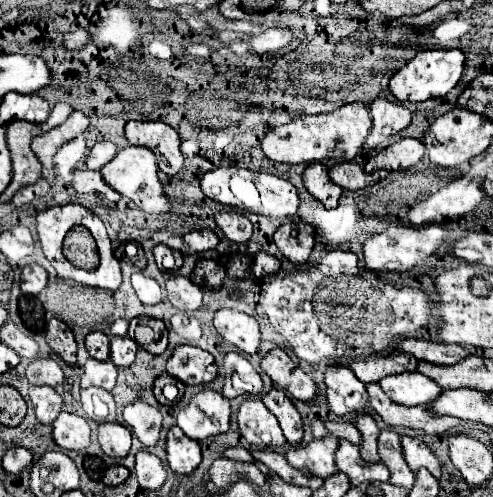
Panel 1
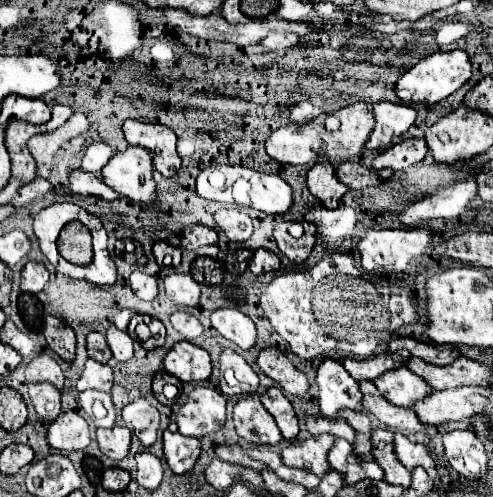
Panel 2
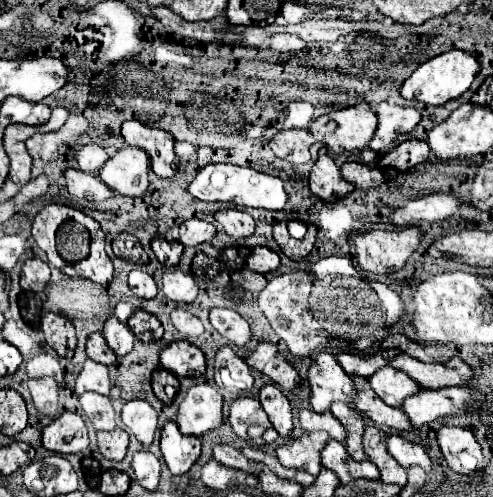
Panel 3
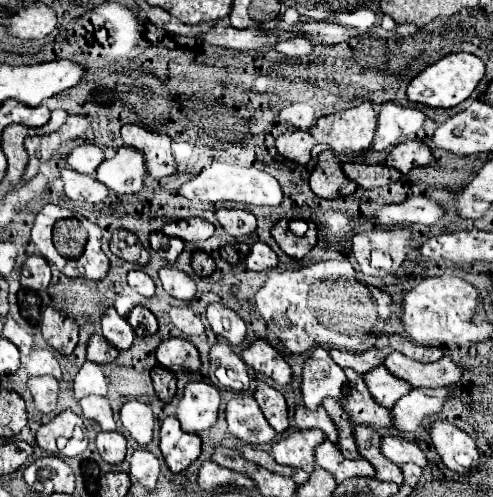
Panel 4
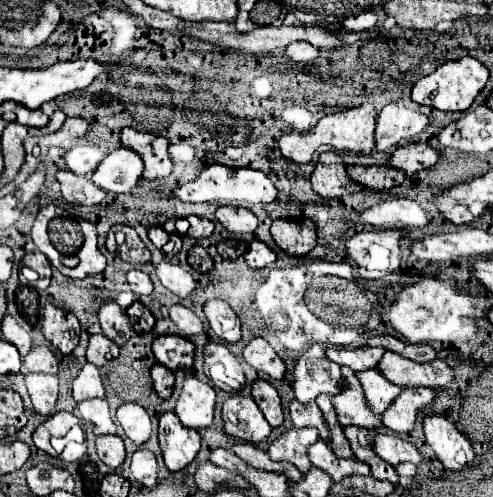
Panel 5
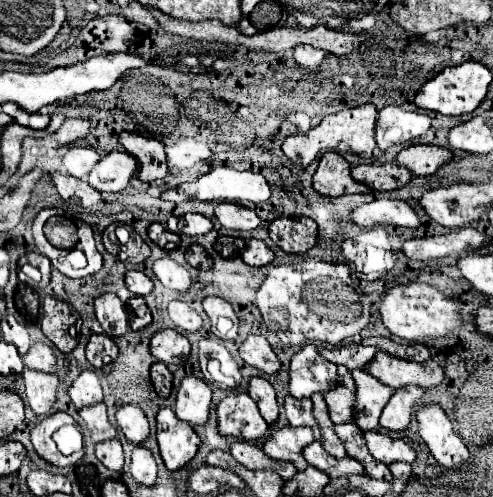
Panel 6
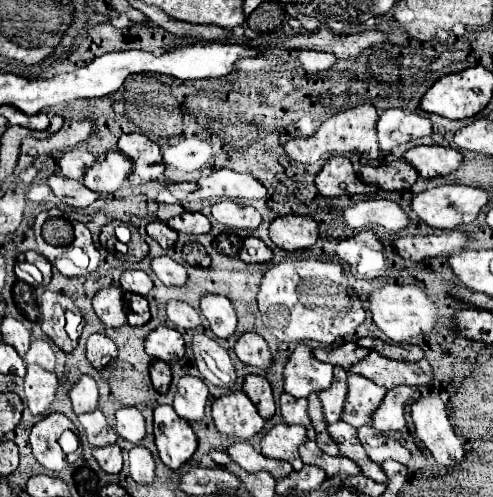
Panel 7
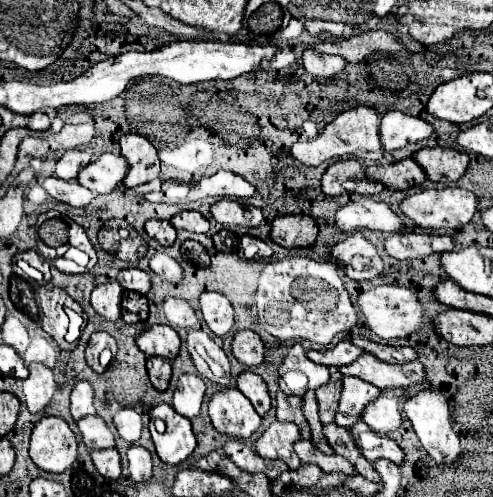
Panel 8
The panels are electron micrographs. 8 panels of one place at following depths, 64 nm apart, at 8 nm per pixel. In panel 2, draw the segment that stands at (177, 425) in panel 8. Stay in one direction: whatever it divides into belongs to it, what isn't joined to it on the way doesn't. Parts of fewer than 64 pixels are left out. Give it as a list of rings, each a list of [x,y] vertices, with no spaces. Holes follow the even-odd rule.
[[[174,422],[168,424],[162,436],[164,436],[164,458],[170,470],[174,474],[190,472],[200,456],[200,440],[182,436]]]

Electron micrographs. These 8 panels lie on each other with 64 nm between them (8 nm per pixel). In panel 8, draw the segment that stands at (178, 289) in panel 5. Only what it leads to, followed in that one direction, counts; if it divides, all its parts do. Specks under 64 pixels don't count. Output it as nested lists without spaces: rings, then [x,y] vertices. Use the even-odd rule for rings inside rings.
[[[158,252],[158,254],[154,254],[150,258],[150,270],[154,274],[158,274],[166,282],[180,282],[182,280],[180,264],[172,256],[168,256],[164,252]]]

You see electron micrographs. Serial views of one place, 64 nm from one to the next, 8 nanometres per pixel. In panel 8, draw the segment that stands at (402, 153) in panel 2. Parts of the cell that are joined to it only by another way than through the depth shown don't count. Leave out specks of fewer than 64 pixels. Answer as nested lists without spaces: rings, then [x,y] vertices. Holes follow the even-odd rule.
[[[422,148],[414,154],[416,162],[424,168],[434,182],[458,182],[468,170],[468,154],[450,148]]]

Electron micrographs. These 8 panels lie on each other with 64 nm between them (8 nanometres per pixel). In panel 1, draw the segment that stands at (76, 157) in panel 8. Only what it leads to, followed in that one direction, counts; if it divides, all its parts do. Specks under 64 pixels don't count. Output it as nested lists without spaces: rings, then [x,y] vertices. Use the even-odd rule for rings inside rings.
[[[96,142],[86,158],[86,168],[88,170],[100,170],[106,162],[110,162],[114,158],[114,154],[118,152],[118,148],[112,142]]]

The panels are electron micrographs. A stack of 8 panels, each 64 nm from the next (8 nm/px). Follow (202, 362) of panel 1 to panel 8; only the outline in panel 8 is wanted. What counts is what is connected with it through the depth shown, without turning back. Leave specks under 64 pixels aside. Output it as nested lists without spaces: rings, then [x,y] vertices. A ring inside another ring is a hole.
[[[156,324],[136,334],[136,346],[146,356],[160,356],[166,360],[174,360],[180,350],[180,338],[170,326]]]

